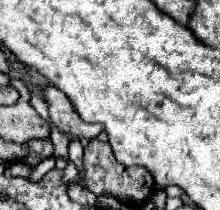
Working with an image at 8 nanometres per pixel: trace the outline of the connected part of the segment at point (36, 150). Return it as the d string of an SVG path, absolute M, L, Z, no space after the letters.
M43 138L43 140L29 140L29 142L27 142L27 148L29 148L29 154L27 154L25 162L27 162L29 166L35 166L39 160L49 158L49 156L53 154L51 138Z

